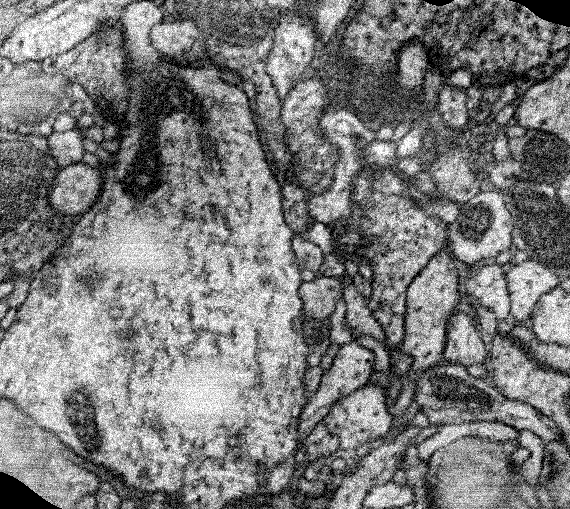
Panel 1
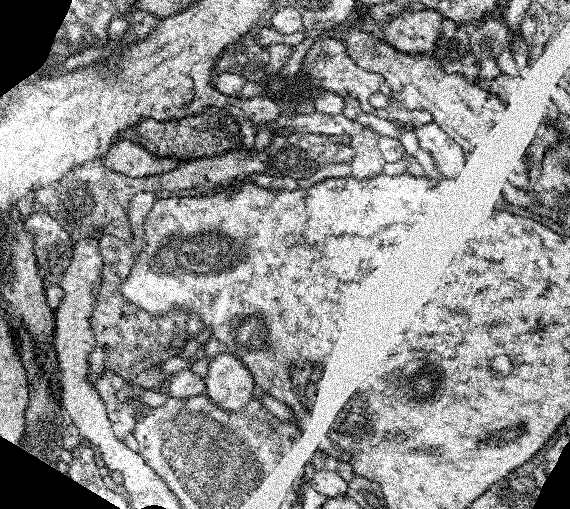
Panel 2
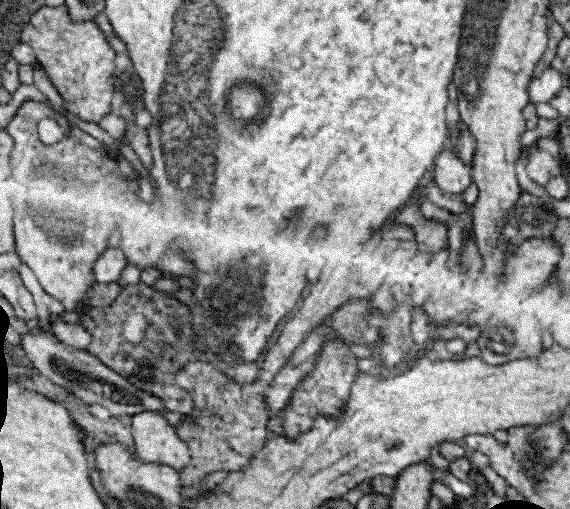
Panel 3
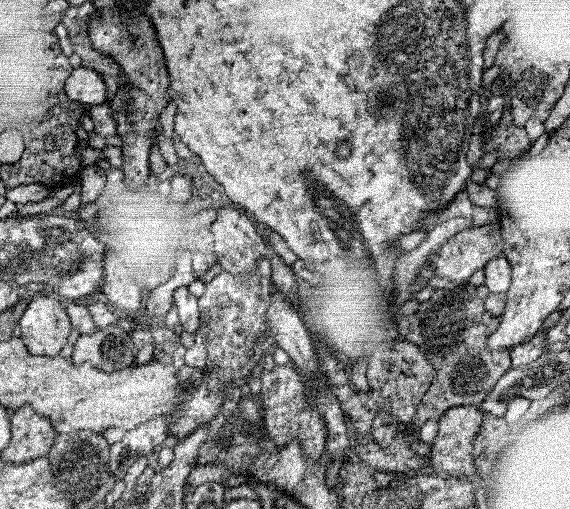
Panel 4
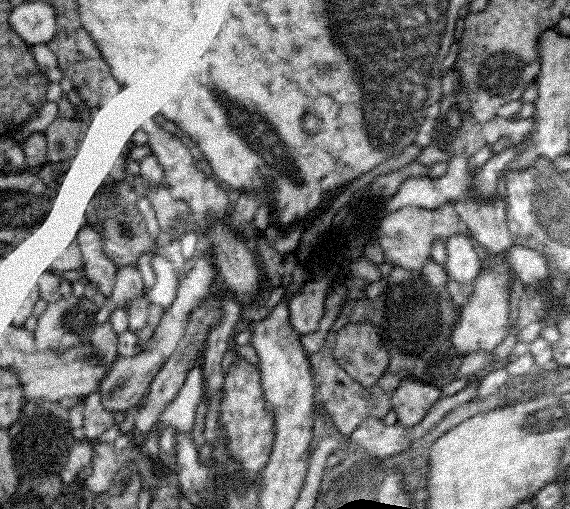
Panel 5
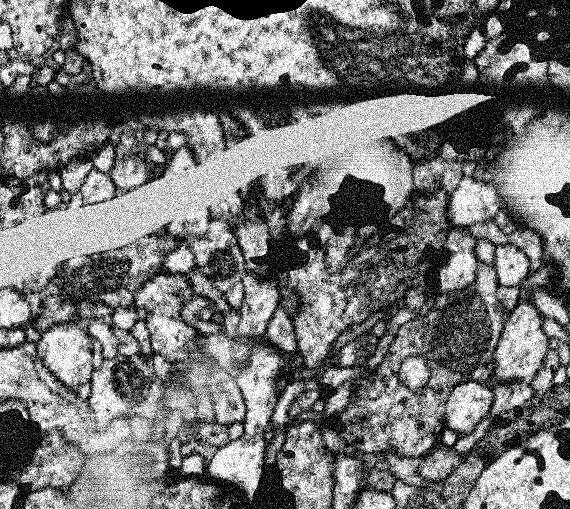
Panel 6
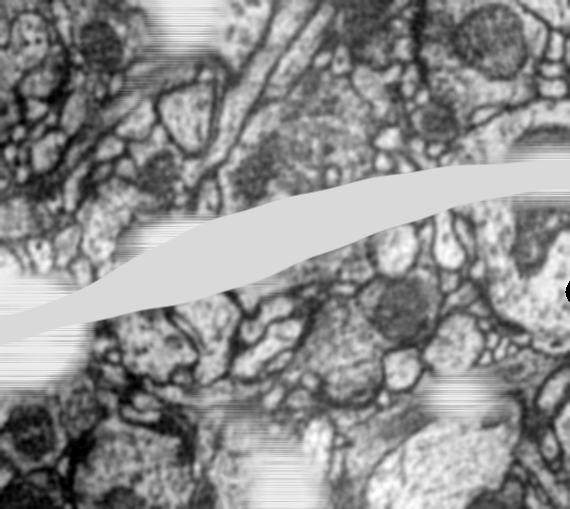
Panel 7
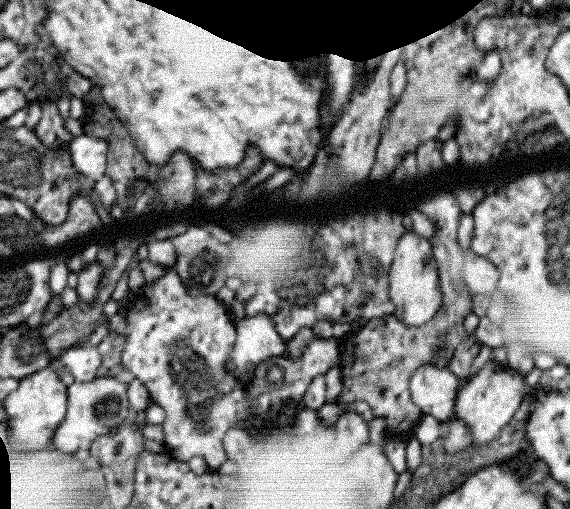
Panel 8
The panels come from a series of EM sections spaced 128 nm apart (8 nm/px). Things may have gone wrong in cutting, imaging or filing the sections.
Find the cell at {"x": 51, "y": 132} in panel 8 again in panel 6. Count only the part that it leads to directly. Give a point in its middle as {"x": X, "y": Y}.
{"x": 44, "y": 76}

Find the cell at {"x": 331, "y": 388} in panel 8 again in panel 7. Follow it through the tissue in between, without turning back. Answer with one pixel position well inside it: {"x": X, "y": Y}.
{"x": 280, "y": 363}

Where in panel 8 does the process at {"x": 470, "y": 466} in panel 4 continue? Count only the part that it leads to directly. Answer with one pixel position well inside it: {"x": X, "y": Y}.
{"x": 435, "y": 391}

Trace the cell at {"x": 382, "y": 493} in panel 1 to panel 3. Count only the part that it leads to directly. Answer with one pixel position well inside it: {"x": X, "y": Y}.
{"x": 541, "y": 89}

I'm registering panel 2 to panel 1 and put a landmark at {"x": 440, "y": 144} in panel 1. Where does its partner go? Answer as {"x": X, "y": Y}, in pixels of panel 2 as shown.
{"x": 225, "y": 21}

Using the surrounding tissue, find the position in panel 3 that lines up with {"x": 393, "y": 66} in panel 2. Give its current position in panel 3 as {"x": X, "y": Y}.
{"x": 498, "y": 251}

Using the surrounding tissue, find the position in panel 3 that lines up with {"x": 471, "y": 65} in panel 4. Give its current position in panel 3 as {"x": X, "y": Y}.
{"x": 162, "y": 66}

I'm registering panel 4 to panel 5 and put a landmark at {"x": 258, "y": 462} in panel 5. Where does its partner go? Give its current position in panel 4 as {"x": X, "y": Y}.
{"x": 297, "y": 485}

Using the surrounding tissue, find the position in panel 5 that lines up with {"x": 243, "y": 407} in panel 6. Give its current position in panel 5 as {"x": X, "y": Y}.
{"x": 180, "y": 361}

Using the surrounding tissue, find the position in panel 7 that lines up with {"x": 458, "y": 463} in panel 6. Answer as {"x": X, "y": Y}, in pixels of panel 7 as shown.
{"x": 394, "y": 427}

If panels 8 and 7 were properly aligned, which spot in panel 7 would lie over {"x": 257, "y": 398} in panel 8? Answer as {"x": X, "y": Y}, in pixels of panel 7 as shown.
{"x": 214, "y": 352}

